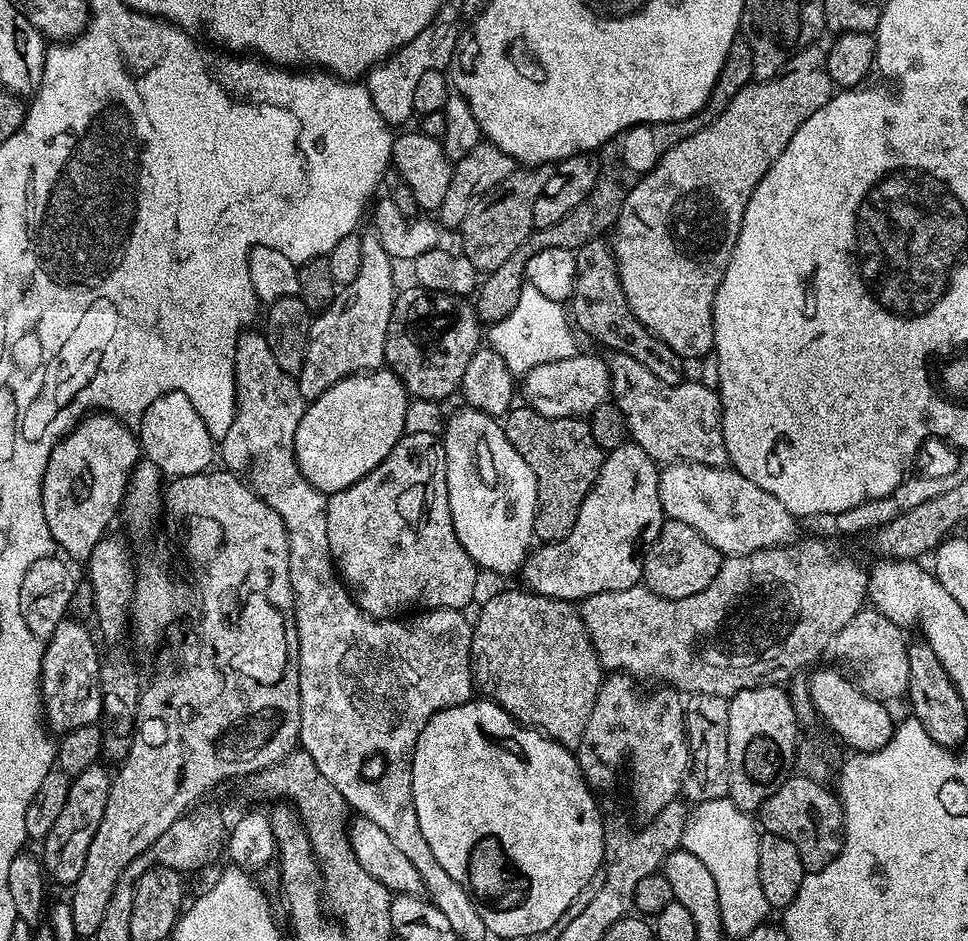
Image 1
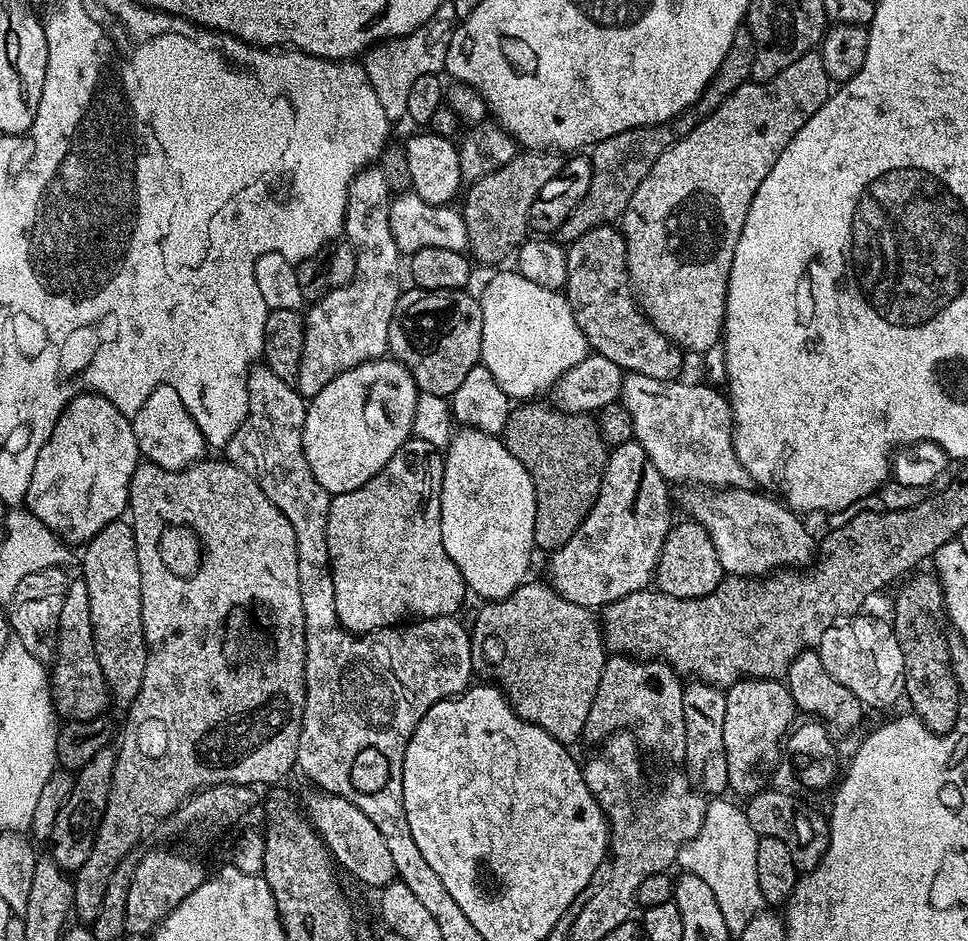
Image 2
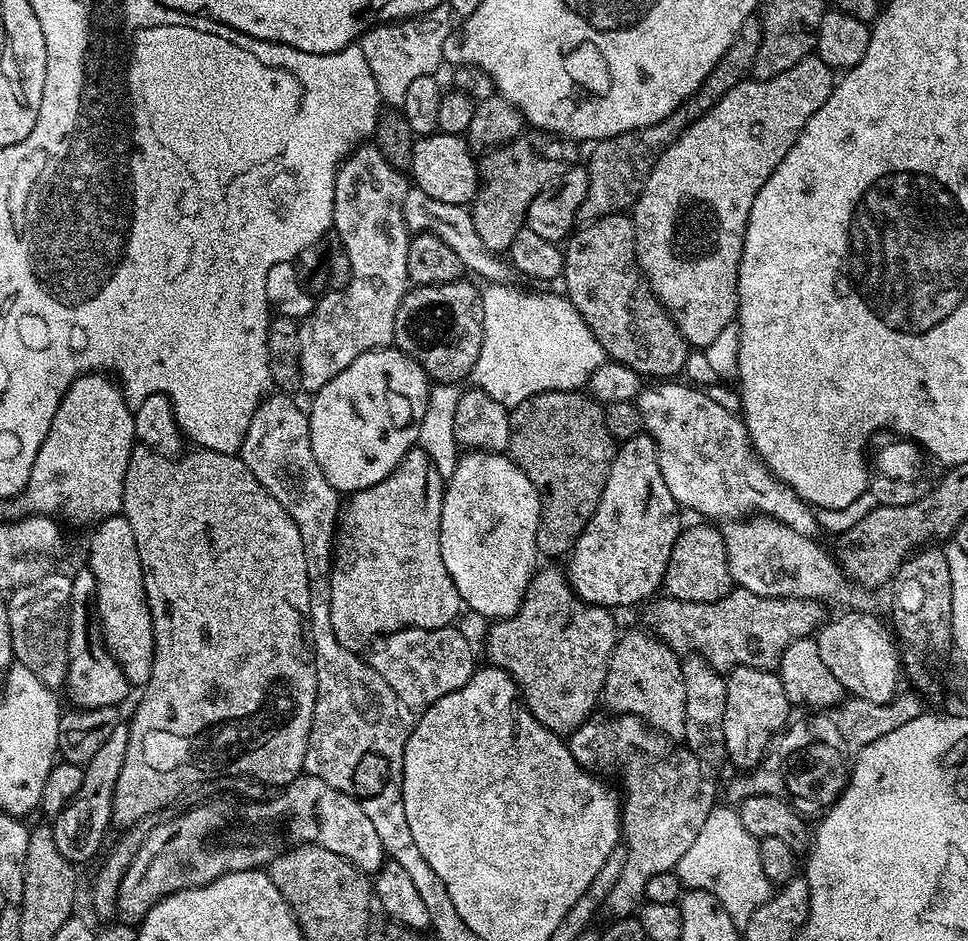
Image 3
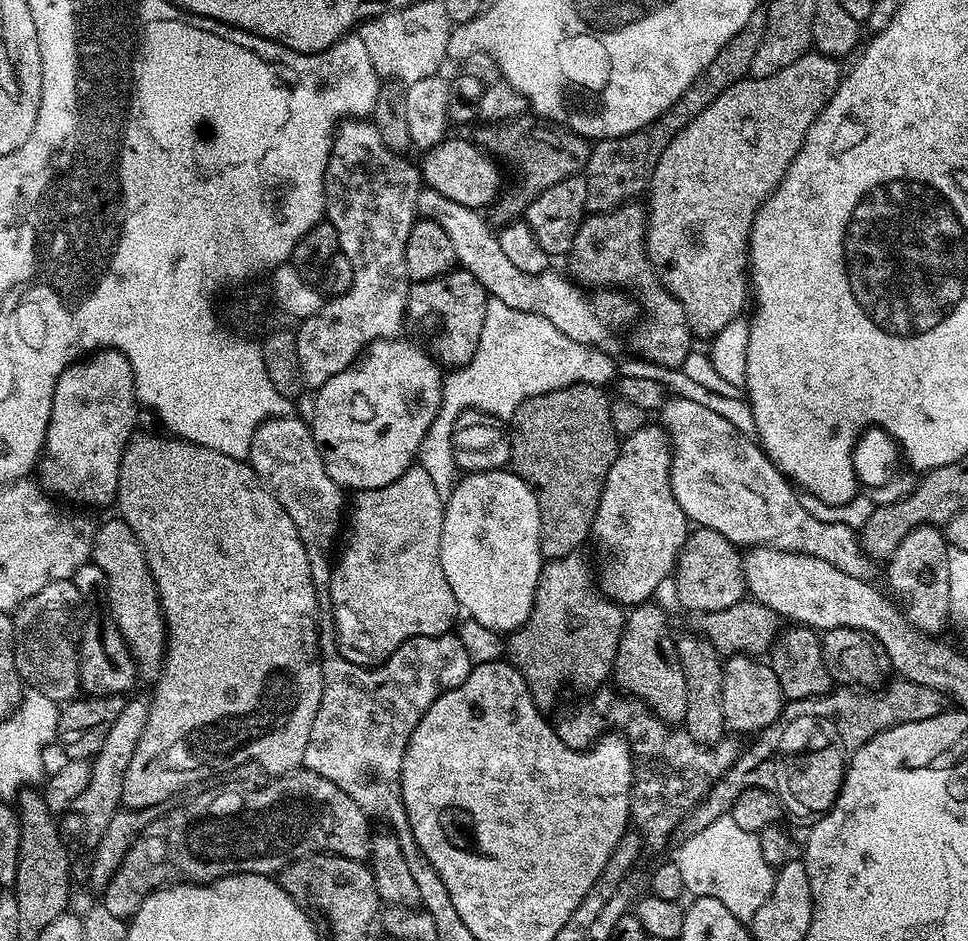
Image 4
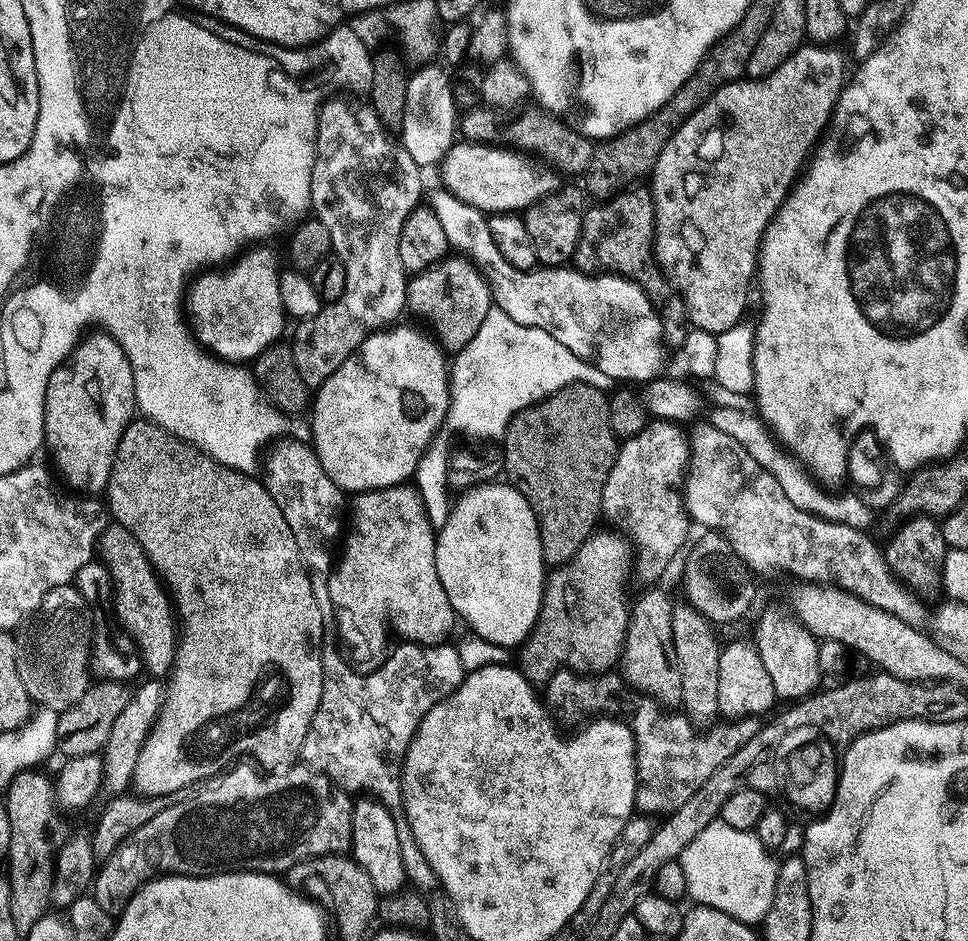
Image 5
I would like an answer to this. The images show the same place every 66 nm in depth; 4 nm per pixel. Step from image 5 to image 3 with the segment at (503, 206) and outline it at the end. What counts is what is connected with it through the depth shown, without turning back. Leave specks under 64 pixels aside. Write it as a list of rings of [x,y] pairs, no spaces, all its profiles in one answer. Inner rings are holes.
[[[437,130],[431,135],[413,139],[410,180],[415,187],[430,194],[430,198],[438,198],[438,202],[468,206],[480,188],[478,160],[463,135],[455,136]]]

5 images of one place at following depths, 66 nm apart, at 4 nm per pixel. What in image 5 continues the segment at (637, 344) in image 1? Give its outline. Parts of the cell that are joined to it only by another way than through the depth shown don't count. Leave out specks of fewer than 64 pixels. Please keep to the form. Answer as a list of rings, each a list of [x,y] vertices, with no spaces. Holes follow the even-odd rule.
[[[633,186],[617,192],[603,202],[593,203],[593,208],[591,205],[585,211],[574,264],[582,272],[625,276],[627,280],[640,285],[657,305],[662,306],[663,343],[675,350],[682,346],[690,329],[688,307],[656,263],[656,207],[651,191],[647,187],[640,187],[644,186]]]

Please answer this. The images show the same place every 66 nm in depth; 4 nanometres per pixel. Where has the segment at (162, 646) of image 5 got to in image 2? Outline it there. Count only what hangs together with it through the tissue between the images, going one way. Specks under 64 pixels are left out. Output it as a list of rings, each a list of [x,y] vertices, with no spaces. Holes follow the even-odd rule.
[[[113,518],[109,524],[104,524],[102,530],[98,530],[94,538],[87,541],[83,548],[82,578],[86,582],[86,594],[90,594],[90,622],[98,666],[102,666],[102,674],[106,678],[114,704],[117,704],[120,710],[127,710],[132,705],[132,699],[136,697],[138,690],[142,690],[142,678],[146,674],[148,653],[142,626],[142,574],[138,570],[138,550],[131,523],[124,518]]]

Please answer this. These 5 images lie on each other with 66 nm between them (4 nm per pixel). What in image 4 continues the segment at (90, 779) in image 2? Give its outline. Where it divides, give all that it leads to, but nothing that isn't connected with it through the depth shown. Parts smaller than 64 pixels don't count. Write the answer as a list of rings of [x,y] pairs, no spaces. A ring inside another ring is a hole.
[[[125,699],[122,714],[118,714],[114,726],[110,726],[106,738],[102,741],[102,750],[92,757],[90,763],[90,783],[74,802],[70,802],[68,811],[59,817],[60,833],[64,835],[64,843],[69,849],[80,852],[95,853],[98,842],[102,842],[102,834],[106,834],[106,826],[110,826],[110,818],[121,811],[122,782],[126,778],[126,770],[130,766],[130,758],[134,758],[134,746],[138,746],[138,738],[142,738],[148,717],[148,700]]]

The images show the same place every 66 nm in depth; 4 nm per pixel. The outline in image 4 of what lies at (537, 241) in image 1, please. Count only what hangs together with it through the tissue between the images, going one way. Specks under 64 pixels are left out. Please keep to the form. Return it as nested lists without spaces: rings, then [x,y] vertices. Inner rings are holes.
[[[764,10],[750,14],[750,22],[738,34],[734,34],[734,38],[730,38],[730,42],[726,42],[722,50],[718,50],[714,62],[710,62],[703,76],[698,77],[688,87],[686,94],[682,94],[682,98],[678,98],[674,106],[670,106],[662,115],[654,118],[654,122],[625,136],[598,140],[592,144],[588,166],[583,173],[588,187],[589,213],[614,210],[618,205],[629,203],[633,198],[639,197],[636,195],[644,187],[647,189],[651,185],[654,170],[672,139],[686,126],[690,126],[690,122],[694,122],[694,118],[698,118],[698,114],[702,114],[702,110],[706,110],[706,106],[710,106],[710,102],[714,102],[718,94],[722,94],[749,75],[750,62],[754,62],[754,54],[762,43],[762,34],[766,34],[767,17],[767,11]]]

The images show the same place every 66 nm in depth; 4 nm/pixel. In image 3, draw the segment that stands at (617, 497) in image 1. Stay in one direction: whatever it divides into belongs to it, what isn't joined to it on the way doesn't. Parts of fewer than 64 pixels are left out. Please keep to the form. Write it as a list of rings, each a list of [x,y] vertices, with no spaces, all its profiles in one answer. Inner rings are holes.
[[[647,434],[623,441],[616,449],[605,489],[602,490],[600,506],[594,510],[592,523],[584,527],[576,539],[576,545],[566,557],[566,575],[576,597],[597,608],[609,610],[628,608],[631,604],[643,605],[649,598],[655,597],[664,583],[670,550],[682,531],[680,515],[680,505],[670,490],[666,490],[666,478],[662,478],[662,470],[658,466],[656,443]]]

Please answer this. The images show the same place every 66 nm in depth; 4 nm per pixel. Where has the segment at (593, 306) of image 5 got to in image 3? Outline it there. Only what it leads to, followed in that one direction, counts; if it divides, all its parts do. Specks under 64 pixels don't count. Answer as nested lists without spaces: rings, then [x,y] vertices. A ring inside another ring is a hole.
[[[412,186],[409,187],[402,202],[402,214],[409,233],[428,232],[430,235],[440,236],[442,242],[446,242],[447,246],[458,254],[465,269],[469,273],[473,272],[471,273],[473,277],[481,276],[484,282],[504,282],[509,279],[507,277],[508,272],[510,273],[509,265],[503,259],[500,261],[494,253],[488,252],[487,242],[480,237],[481,229],[465,205],[438,202],[438,198],[430,198],[430,194],[425,194],[422,189]]]

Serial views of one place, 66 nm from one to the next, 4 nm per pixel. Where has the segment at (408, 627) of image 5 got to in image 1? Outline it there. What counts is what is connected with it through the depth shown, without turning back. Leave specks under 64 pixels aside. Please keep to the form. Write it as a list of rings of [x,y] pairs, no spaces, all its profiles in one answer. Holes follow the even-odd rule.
[[[405,434],[399,442],[386,454],[386,458],[370,474],[366,474],[354,486],[346,490],[338,490],[328,496],[326,506],[327,537],[330,538],[330,554],[336,571],[342,577],[345,585],[352,593],[352,599],[363,612],[373,618],[396,618],[401,614],[411,613],[413,610],[431,610],[434,608],[467,609],[467,604],[476,596],[476,573],[478,567],[475,561],[468,556],[460,544],[452,525],[452,518],[448,508],[447,496],[447,468],[444,465],[442,444],[437,437],[430,434]]]

